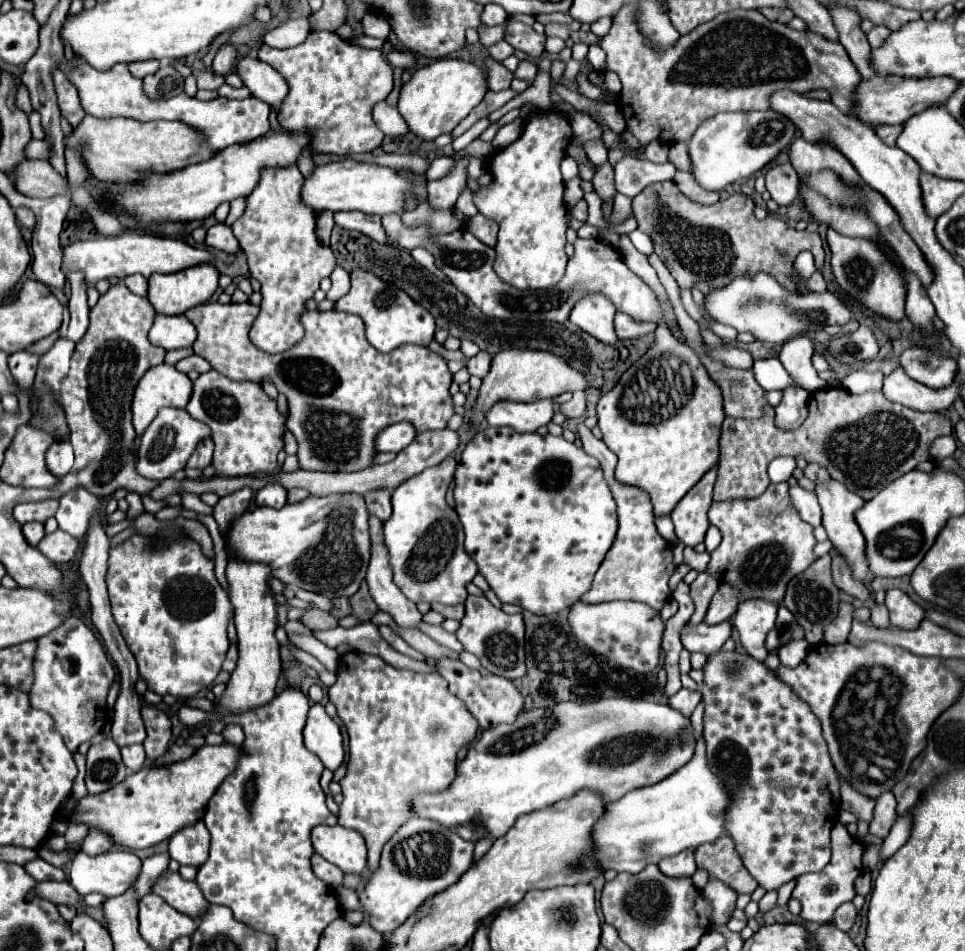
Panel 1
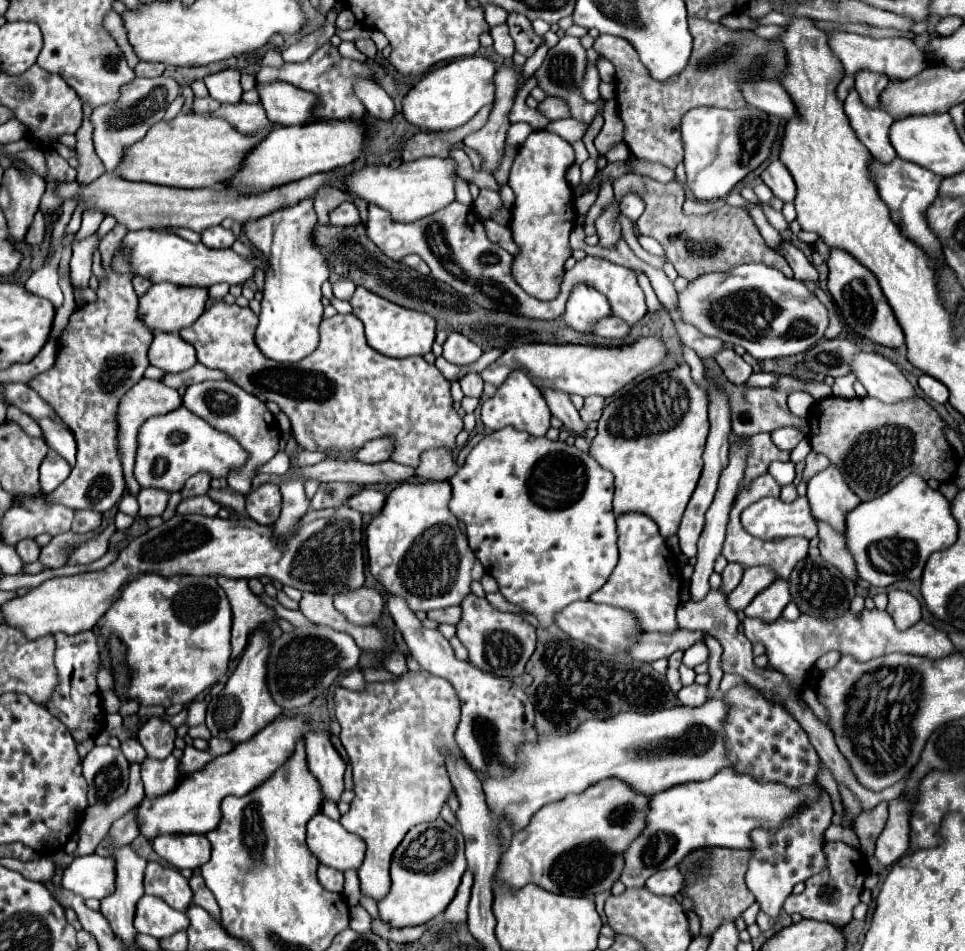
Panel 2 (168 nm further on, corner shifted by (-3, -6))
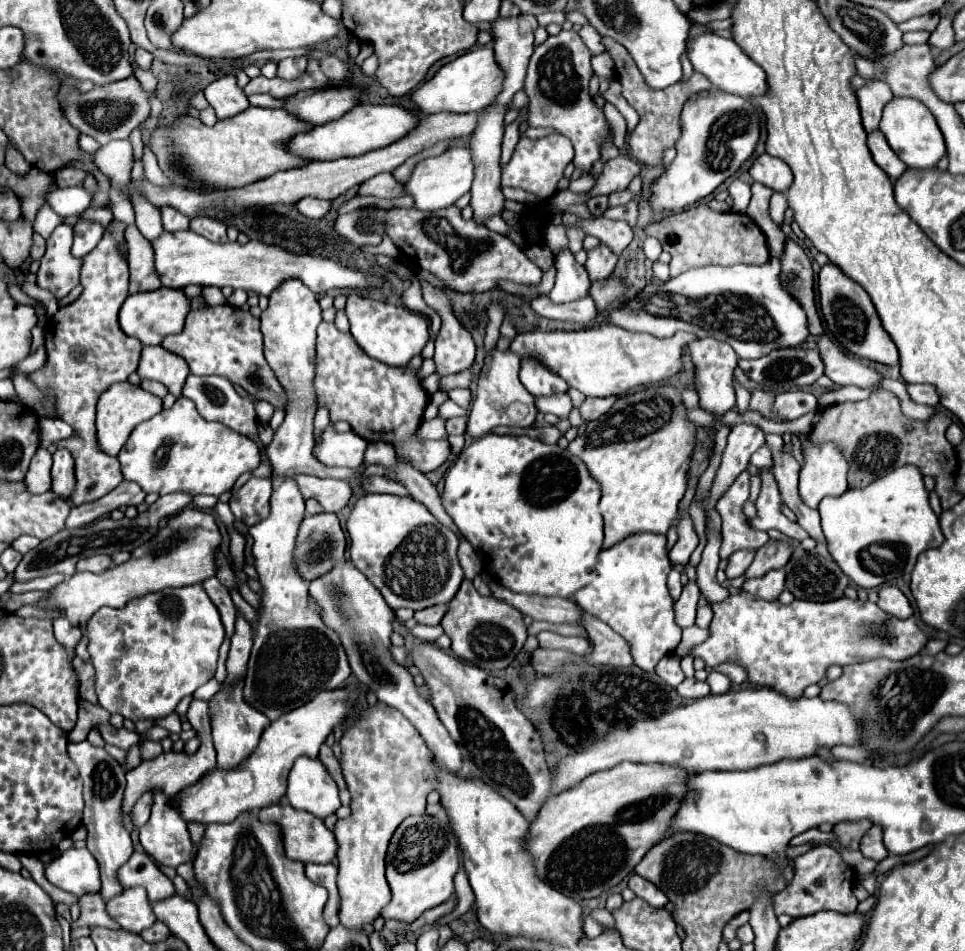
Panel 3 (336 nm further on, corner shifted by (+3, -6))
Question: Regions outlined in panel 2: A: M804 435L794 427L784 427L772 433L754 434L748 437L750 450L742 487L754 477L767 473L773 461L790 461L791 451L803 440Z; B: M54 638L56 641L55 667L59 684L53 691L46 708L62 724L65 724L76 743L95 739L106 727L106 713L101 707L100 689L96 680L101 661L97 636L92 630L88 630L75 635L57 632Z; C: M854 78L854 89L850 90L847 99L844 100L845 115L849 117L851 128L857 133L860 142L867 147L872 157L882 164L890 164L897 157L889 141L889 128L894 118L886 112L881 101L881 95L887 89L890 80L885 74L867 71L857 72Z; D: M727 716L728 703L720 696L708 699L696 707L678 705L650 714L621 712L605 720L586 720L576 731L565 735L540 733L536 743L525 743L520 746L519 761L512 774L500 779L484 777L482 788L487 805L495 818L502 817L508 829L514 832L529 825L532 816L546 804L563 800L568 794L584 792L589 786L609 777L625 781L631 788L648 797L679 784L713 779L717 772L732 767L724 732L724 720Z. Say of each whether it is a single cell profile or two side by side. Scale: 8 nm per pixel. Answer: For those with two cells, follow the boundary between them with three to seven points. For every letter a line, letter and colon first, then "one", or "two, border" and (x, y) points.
A: two, border (770, 433), (770, 439), (781, 450), (786, 450), (789, 453)
B: one
C: two, border (853, 89), (858, 93), (858, 97), (865, 105), (883, 109)
D: one

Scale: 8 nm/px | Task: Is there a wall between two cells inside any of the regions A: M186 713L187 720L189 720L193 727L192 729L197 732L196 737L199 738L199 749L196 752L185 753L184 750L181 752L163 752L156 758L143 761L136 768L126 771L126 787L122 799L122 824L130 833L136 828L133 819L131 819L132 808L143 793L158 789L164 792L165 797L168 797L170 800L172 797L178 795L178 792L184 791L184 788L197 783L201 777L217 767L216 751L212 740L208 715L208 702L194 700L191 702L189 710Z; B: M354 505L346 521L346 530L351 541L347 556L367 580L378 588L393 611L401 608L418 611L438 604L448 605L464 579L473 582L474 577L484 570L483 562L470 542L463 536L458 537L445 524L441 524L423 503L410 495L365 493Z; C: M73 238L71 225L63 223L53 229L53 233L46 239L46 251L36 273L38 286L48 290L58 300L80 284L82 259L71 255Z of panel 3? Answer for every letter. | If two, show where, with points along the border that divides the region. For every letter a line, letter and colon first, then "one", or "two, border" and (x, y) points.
A: one
B: two, border (459, 537), (456, 555), (464, 578)
C: one

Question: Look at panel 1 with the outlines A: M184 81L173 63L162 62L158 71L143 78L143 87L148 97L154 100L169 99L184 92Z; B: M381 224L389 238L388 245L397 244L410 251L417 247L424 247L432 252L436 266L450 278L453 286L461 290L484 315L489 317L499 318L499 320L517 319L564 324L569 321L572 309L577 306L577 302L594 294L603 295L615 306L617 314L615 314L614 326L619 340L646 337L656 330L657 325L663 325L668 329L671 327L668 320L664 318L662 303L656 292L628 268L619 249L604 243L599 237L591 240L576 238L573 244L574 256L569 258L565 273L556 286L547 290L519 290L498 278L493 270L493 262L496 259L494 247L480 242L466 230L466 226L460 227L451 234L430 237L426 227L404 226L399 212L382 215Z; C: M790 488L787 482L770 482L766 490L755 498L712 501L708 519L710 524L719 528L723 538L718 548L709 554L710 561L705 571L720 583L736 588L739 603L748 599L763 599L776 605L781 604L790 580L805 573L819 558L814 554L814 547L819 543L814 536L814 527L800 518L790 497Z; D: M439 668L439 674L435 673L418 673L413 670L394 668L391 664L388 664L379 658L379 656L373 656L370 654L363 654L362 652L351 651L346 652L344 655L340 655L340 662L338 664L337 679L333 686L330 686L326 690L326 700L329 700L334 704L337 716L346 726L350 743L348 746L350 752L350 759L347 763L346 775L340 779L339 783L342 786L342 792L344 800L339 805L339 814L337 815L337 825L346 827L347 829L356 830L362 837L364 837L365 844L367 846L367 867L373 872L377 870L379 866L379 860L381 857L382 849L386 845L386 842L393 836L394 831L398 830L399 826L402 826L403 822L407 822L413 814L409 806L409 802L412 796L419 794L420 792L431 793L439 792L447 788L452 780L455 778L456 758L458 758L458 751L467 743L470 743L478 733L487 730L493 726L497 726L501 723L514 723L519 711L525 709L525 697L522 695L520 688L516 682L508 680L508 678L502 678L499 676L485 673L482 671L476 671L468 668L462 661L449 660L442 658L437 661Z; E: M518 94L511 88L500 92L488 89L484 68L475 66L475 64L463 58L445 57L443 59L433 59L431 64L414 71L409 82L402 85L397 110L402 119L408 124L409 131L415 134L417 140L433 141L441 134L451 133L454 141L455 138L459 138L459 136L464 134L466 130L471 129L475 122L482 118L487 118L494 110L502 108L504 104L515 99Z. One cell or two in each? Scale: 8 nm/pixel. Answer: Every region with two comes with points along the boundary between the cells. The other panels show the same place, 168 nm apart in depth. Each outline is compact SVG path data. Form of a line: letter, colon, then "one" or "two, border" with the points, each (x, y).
A: one
B: two, border (617, 312), (621, 311), (639, 321), (651, 321), (656, 325)
C: one
D: two, border (438, 674), (447, 681), (449, 691), (460, 700), (477, 721), (480, 731)
E: two, border (489, 89), (479, 103), (451, 132)

